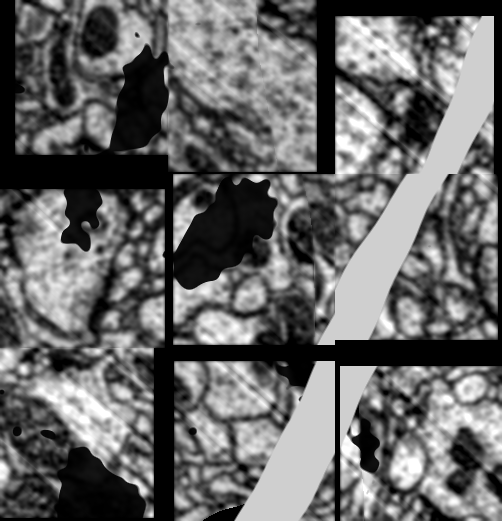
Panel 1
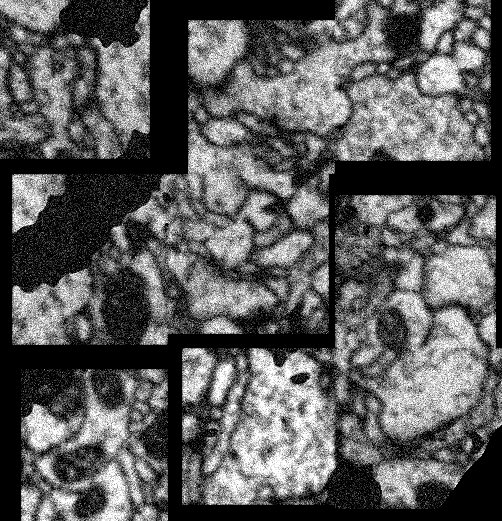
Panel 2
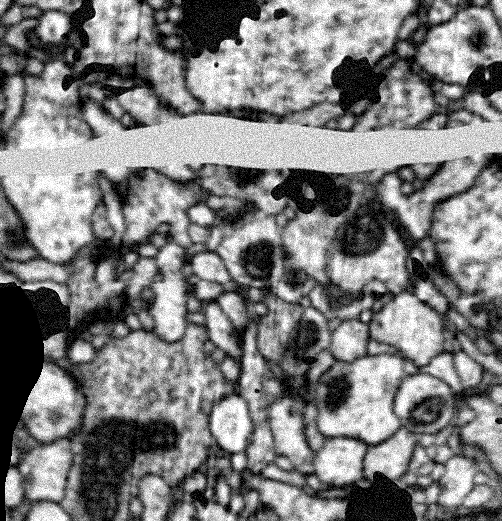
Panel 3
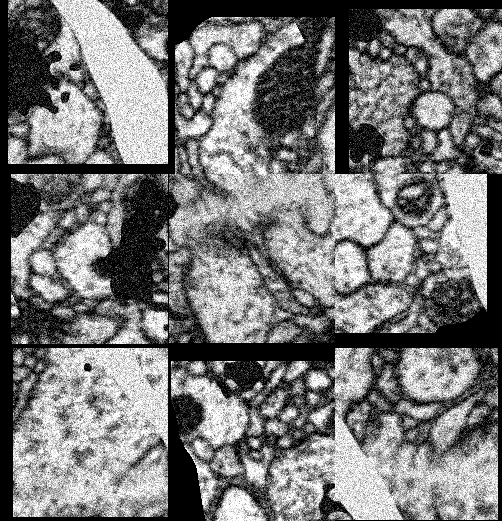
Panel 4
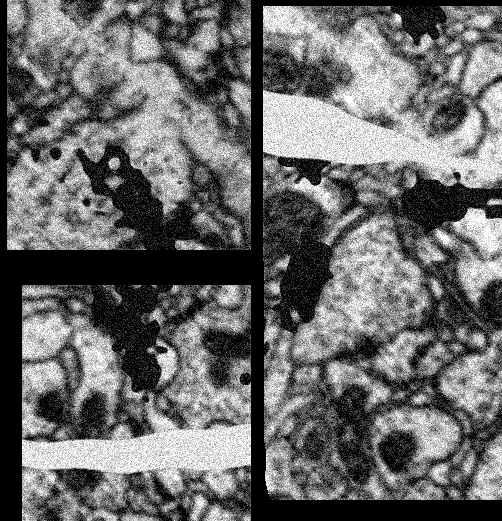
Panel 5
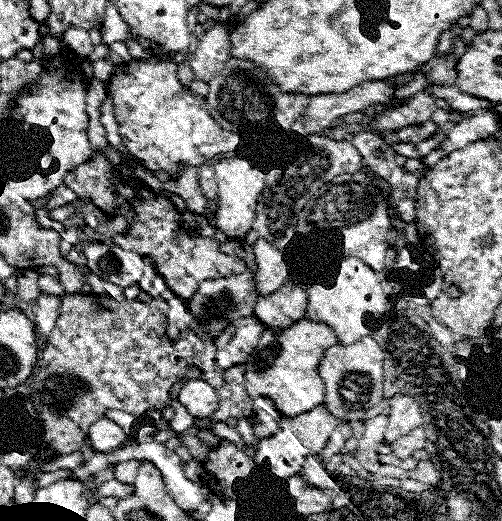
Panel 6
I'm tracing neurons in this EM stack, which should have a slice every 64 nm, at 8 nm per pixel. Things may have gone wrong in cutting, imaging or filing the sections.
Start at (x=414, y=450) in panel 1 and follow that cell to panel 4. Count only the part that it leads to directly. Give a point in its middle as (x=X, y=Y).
(x=433, y=110)

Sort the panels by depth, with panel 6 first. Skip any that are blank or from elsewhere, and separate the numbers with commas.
6, 4, 2, 3, 5, 1

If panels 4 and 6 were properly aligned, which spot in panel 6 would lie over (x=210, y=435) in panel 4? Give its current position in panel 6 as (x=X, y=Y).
(x=12, y=250)

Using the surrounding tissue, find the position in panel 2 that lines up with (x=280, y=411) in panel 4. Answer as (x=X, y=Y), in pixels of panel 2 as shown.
(x=340, y=448)

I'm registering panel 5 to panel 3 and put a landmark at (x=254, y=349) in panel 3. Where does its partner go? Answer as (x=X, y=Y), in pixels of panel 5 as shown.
(x=135, y=424)

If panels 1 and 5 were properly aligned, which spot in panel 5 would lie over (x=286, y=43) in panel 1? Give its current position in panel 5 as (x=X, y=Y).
(x=123, y=242)

